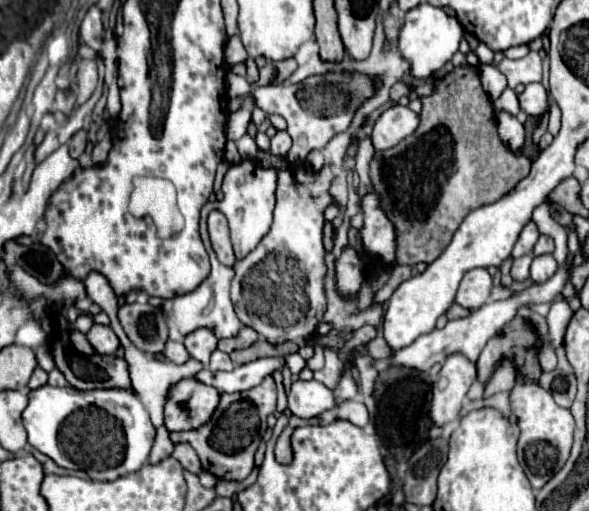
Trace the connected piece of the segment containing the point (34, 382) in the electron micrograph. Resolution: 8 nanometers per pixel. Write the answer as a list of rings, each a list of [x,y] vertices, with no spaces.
[[[37,367],[37,369],[33,371],[27,387],[29,387],[29,389],[39,389],[39,387],[43,387],[45,383],[47,383],[47,373],[45,373],[41,367]]]

